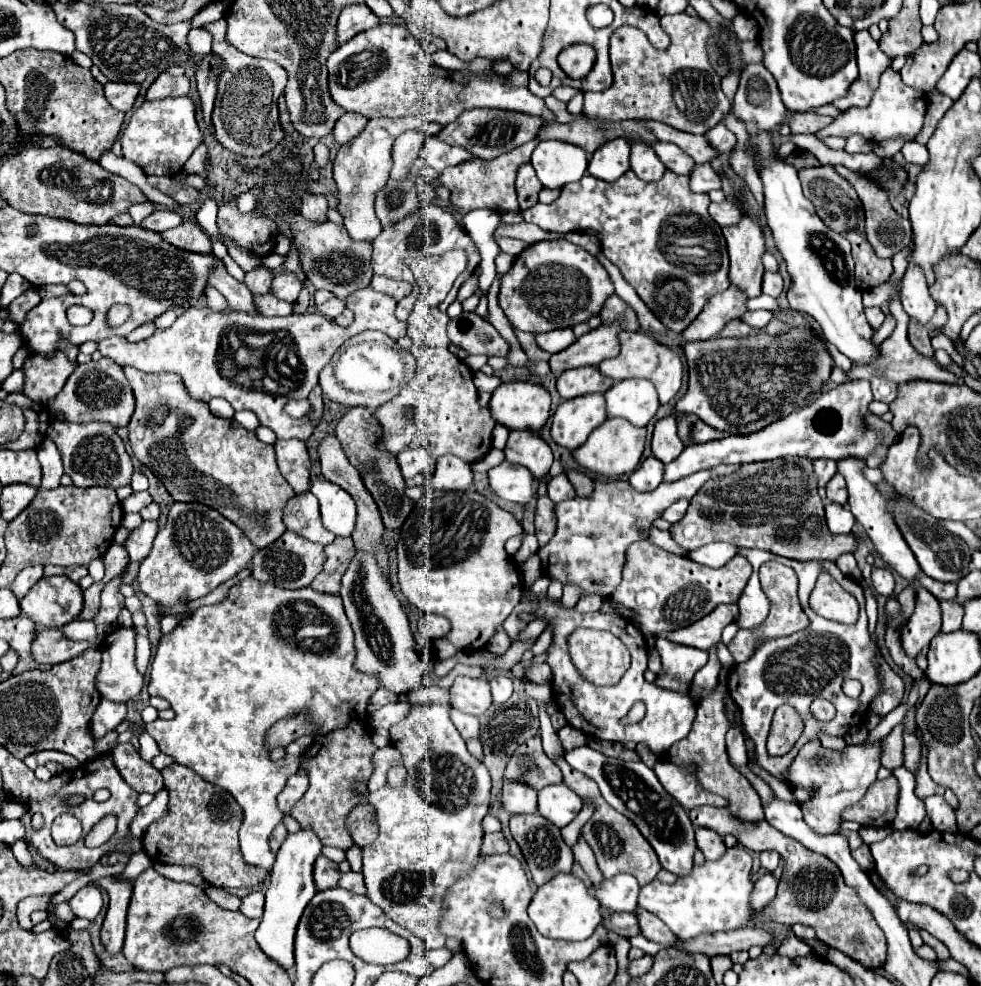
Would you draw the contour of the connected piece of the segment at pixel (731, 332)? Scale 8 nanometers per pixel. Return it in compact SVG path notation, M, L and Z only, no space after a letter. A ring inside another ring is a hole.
M733 319L731 323L727 323L723 327L719 337L743 337L743 335L751 335L751 333L759 333L759 329L753 329L753 327L745 325L741 319Z

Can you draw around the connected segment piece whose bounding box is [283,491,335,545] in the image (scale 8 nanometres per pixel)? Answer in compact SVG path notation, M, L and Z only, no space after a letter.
M305 491L303 495L295 493L287 501L287 505L283 509L283 521L285 521L287 529L291 529L293 533L301 535L307 541L329 545L335 539L335 535L331 535L331 531L327 531L321 525L319 503L317 503L315 495L311 495L311 491Z

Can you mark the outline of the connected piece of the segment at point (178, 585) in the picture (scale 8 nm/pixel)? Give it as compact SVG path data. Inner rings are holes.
M175 503L169 511L167 525L157 533L153 549L139 567L139 591L151 597L159 607L171 609L175 603L209 595L221 583L233 579L239 571L249 569L257 547L245 533L201 503Z

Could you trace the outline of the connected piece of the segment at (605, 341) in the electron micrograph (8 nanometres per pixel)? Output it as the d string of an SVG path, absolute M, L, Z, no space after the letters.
M621 321L611 325L599 325L597 329L581 335L573 345L569 345L565 351L559 351L551 357L549 365L553 373L563 373L573 367L585 367L585 365L599 365L603 359L619 355L619 333L621 333Z

